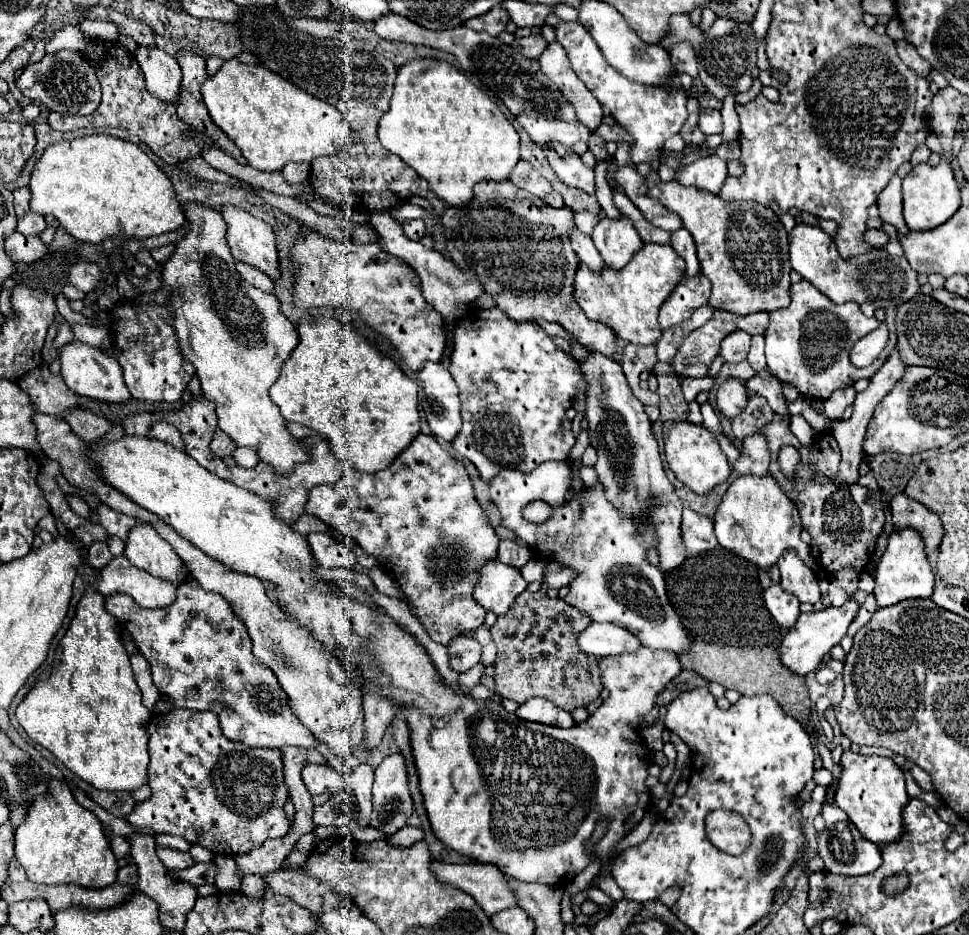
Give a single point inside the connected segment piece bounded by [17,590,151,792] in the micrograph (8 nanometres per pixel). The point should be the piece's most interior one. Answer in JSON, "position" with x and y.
{"position":[87,710]}

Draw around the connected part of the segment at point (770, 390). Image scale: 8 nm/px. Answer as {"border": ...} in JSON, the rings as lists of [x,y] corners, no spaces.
{"border":[[[769,370],[759,372],[755,378],[747,380],[745,386],[747,386],[749,390],[753,390],[753,392],[765,396],[767,402],[769,402],[769,406],[771,406],[771,410],[773,410],[775,414],[779,414],[779,416],[783,416],[783,418],[787,418],[787,420],[791,418],[791,412],[789,412],[789,408],[787,408],[787,400],[785,400],[785,396],[783,396],[783,392],[781,392],[781,384],[779,384],[777,378],[773,378],[773,376],[769,374]]]}

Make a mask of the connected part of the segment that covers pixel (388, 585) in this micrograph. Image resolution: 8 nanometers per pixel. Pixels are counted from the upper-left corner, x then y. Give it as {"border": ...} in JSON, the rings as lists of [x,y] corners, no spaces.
{"border":[[[357,564],[357,566],[351,570],[371,576],[379,592],[383,592],[383,594],[387,594],[387,596],[393,596],[393,598],[399,598],[399,600],[405,600],[405,598],[403,598],[403,592],[399,590],[399,586],[395,586],[395,580],[393,580],[393,578],[391,578],[387,572],[383,572],[381,568],[367,570],[367,568],[361,568],[361,566]]]}

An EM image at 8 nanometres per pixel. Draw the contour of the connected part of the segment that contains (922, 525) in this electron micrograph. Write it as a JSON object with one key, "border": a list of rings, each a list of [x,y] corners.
{"border":[[[897,494],[891,498],[891,512],[893,512],[893,524],[895,528],[915,528],[923,540],[925,540],[925,550],[931,554],[943,538],[943,526],[939,514],[933,510],[925,508],[913,498],[907,498],[907,494]]]}

